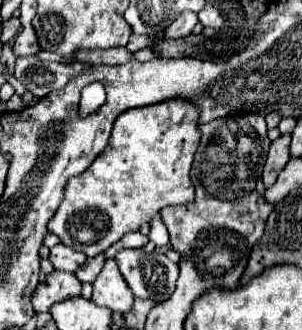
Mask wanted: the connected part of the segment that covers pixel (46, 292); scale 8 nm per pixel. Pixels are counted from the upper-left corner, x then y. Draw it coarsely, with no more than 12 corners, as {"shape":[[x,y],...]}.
{"shape":[[52,271],[32,297],[36,313],[78,297],[74,273]]}

